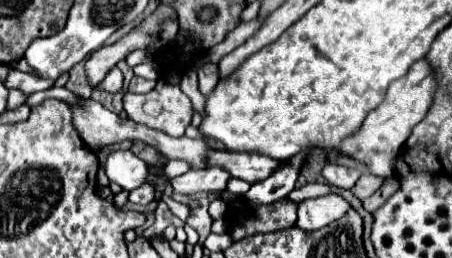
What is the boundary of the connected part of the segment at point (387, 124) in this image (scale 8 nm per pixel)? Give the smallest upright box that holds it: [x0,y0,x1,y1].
[336,59,436,179]

